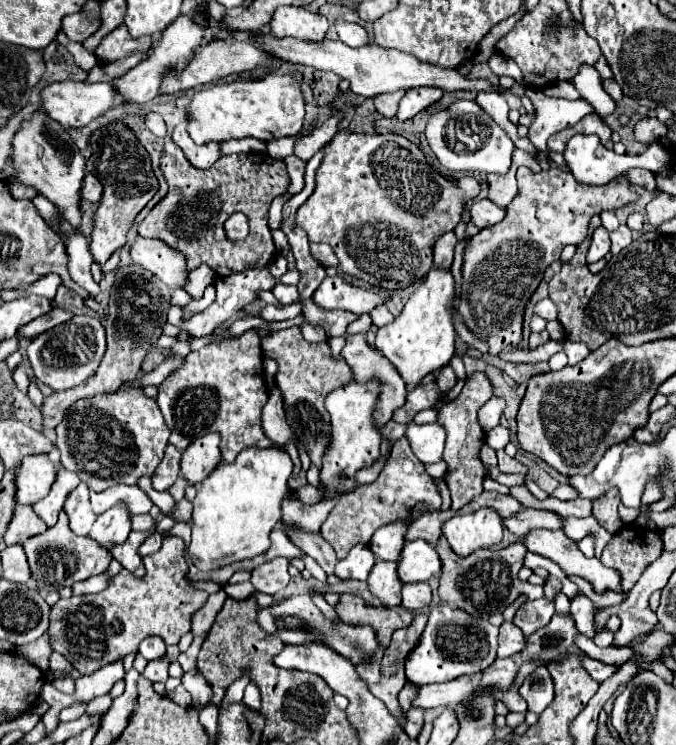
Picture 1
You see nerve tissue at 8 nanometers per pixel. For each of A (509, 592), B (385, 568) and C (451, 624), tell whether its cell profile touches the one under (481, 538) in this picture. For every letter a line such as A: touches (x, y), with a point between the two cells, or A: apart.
A: touches (458, 554)
B: apart
C: apart

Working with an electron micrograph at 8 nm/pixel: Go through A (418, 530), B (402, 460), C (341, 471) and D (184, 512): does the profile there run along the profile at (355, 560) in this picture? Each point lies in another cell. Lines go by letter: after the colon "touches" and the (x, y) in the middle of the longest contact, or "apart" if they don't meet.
A: apart
B: touches (351, 548)
C: apart
D: apart

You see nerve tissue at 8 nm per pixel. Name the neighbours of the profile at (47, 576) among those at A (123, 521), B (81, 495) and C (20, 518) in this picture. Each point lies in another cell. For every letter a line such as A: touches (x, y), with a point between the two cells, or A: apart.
A: touches (98, 544)
B: touches (70, 527)
C: touches (34, 536)

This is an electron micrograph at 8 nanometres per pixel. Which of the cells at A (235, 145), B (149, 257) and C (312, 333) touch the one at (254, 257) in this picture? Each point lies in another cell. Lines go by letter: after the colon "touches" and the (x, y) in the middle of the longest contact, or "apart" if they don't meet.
A: touches (242, 152)
B: touches (169, 246)
C: apart

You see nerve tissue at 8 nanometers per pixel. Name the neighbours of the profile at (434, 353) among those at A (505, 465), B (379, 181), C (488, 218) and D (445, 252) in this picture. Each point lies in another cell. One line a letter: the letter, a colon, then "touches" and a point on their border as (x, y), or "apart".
A: apart
B: touches (426, 274)
C: apart
D: touches (441, 268)

